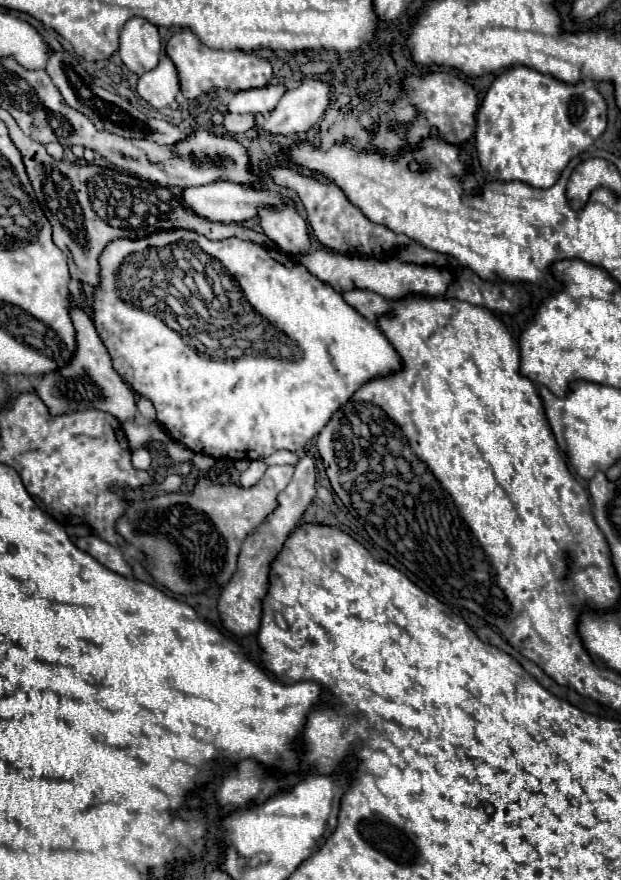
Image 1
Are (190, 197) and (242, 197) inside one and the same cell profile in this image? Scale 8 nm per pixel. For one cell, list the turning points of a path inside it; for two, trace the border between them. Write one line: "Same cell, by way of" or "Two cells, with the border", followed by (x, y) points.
Same cell, by way of (216, 195)

